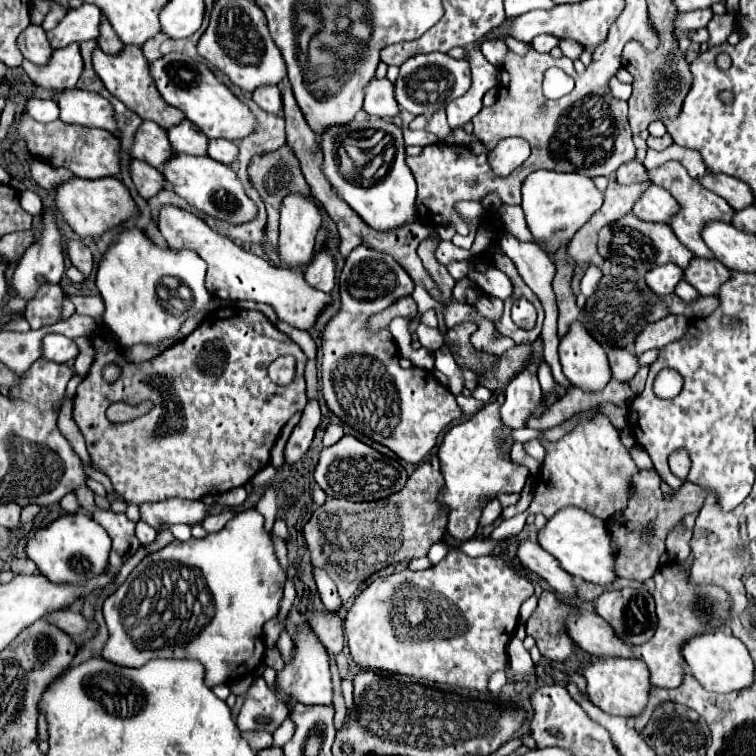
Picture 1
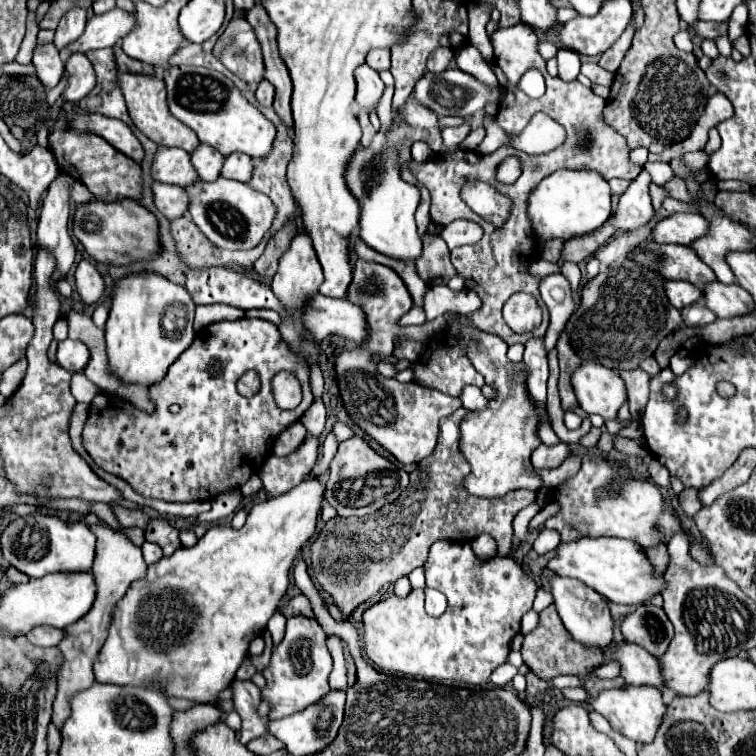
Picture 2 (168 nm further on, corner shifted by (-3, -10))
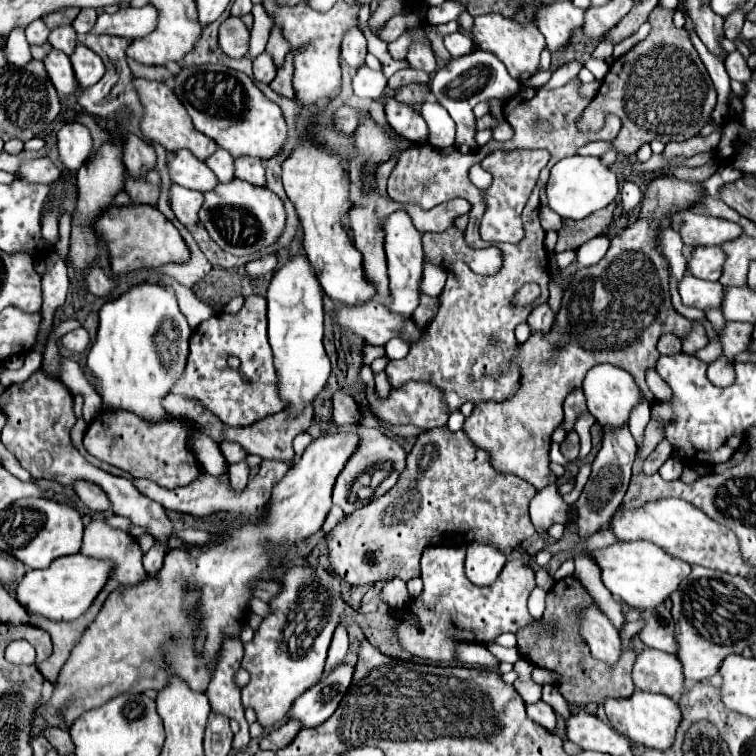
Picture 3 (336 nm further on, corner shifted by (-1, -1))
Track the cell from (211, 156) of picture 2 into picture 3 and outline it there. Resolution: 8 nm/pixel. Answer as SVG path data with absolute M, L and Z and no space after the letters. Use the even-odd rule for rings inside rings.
M218 147L204 163L214 171L218 181L222 181L222 183L226 183L226 181L230 181L234 177L234 159L222 147Z

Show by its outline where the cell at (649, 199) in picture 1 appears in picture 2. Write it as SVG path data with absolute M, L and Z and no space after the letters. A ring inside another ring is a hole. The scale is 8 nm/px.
M674 214L670 218L662 218L654 226L654 240L664 242L664 244L684 244L684 246L688 246L696 238L702 238L704 234L708 234L708 220L700 214Z

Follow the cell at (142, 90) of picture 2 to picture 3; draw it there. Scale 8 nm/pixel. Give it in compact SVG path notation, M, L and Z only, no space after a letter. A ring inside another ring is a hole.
M134 79L132 81L136 87L136 93L140 97L144 115L140 121L140 129L144 133L144 137L148 137L154 143L160 143L166 147L166 151L178 151L178 149L190 149L198 159L206 159L210 153L216 151L216 143L210 141L210 137L206 137L204 133L200 133L198 129L194 129L184 105L178 101L178 97L174 97L174 91L162 83L162 81L146 81L146 79Z

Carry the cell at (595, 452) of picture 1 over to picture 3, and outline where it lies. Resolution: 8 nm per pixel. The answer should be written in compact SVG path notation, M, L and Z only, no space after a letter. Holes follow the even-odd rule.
M664 497L636 509L618 509L610 521L610 531L620 541L634 541L634 539L652 541L668 555L688 561L690 565L702 565L730 575L754 577L754 569L748 567L740 557L738 541L734 539L734 533L730 533L730 529L718 525L716 521L706 517L700 509L694 509L694 505L682 499Z

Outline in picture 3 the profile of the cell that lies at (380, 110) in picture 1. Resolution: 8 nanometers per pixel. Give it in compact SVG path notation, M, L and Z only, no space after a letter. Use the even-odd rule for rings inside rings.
M354 29L354 33L346 33L342 41L342 59L350 65L352 71L360 69L366 57L366 37L360 29Z

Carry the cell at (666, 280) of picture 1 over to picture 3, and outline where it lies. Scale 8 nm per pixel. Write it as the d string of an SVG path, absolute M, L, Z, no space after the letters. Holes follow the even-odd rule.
M686 273L678 283L678 293L684 305L704 311L708 307L720 307L724 287L720 283L710 283L710 281L690 277Z

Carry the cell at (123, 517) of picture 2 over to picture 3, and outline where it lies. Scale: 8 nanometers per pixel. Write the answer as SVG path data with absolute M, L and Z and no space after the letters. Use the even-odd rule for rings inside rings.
M78 481L74 483L74 489L78 493L78 497L82 499L82 503L92 509L92 511L108 511L112 513L112 503L110 499L106 497L106 493L102 493L102 489L98 489L98 485L92 485L92 483L86 483L86 481Z

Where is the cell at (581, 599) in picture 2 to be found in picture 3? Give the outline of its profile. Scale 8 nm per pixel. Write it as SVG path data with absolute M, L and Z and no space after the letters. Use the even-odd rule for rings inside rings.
M596 601L590 607L578 611L580 635L588 643L592 655L606 663L616 663L620 657L620 637L608 615L598 607Z

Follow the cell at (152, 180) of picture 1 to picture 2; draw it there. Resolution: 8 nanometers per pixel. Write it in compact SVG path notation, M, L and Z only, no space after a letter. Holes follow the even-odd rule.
M154 182L152 184L154 190L154 202L156 208L168 218L178 218L184 216L188 212L188 196L184 194L184 188L180 186L172 186L172 184L162 184L162 182Z

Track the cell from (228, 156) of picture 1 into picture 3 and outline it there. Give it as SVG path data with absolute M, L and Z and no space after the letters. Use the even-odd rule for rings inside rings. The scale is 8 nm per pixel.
M236 157L234 175L252 185L264 185L264 165L256 157Z

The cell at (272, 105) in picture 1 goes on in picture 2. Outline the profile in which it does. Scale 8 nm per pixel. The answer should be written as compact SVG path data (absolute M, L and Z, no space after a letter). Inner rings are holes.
M268 80L260 82L260 84L258 84L258 90L256 90L256 98L258 98L260 104L272 106L272 100L274 100L274 86L272 86Z

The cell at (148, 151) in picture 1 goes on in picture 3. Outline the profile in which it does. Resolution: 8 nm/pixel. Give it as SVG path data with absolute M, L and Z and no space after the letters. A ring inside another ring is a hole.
M180 149L168 155L168 175L174 183L202 193L206 189L214 189L214 185L218 183L218 179L214 177L214 173L210 173L204 161L196 159L188 149Z

